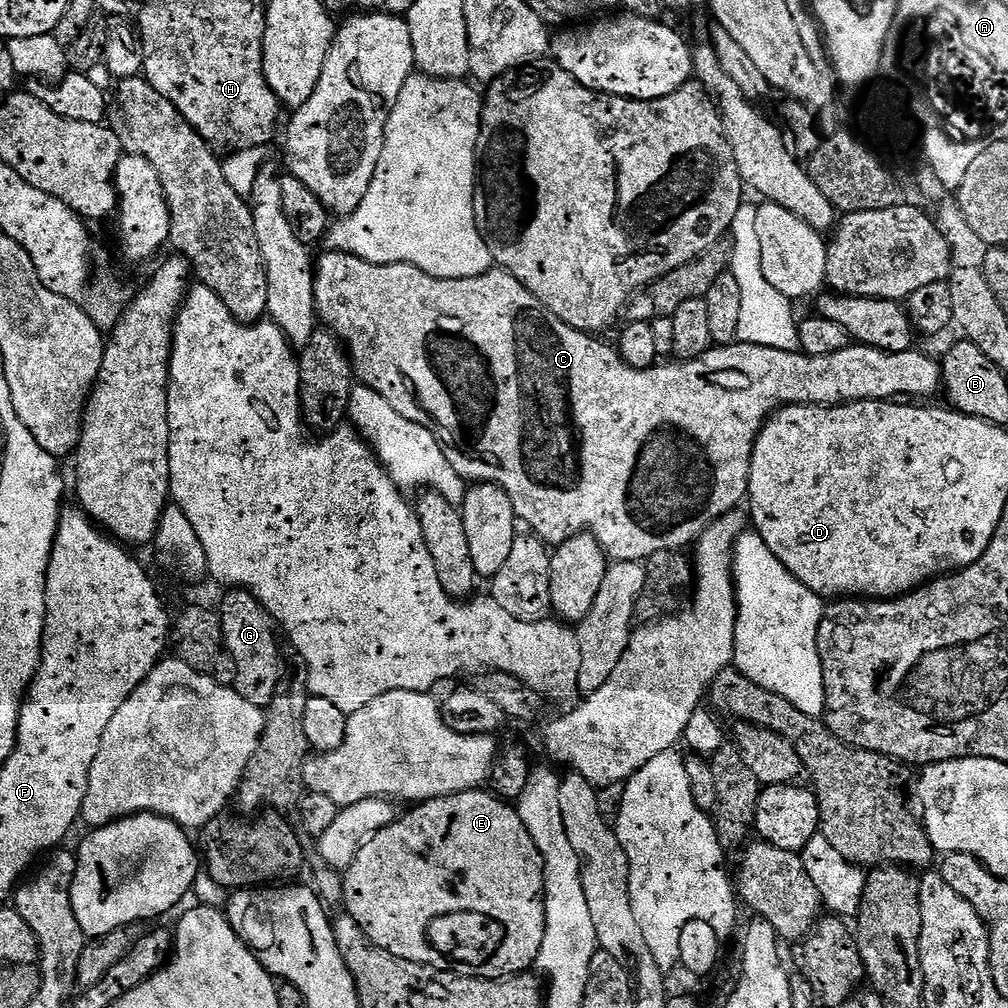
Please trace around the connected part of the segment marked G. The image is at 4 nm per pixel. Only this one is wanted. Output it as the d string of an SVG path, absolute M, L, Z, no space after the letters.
M246 590L225 591L224 601L218 607L218 615L222 622L222 634L226 642L226 650L236 663L236 692L250 706L258 706L267 710L278 686L286 675L286 660L280 657L280 644L276 641L278 625L267 610Z

